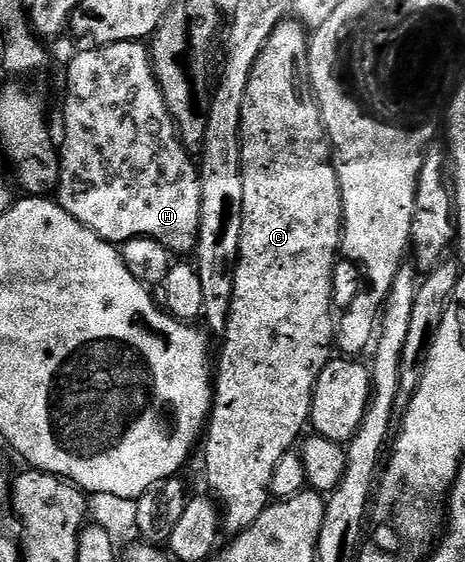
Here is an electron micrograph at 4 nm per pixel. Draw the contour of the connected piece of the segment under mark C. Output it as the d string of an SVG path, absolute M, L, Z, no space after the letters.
M283 19L272 31L271 37L264 43L262 50L259 53L259 57L256 59L254 66L252 67L251 77L248 79L247 94L244 95L243 111L242 111L242 127L241 127L241 143L242 143L242 181L243 181L243 205L242 205L242 229L239 232L239 245L236 260L232 265L232 280L233 289L231 291L231 303L230 313L227 315L227 327L224 336L221 338L222 341L222 354L216 357L216 375L218 371L218 378L216 376L212 381L212 408L210 410L210 416L208 418L208 428L204 433L204 445L206 441L206 481L210 484L209 492L213 494L215 498L220 502L220 517L224 522L224 529L230 532L230 535L237 535L243 533L243 531L252 523L256 523L256 519L264 510L266 510L268 502L271 500L270 483L272 481L273 472L276 471L278 464L285 462L288 455L286 452L295 445L296 442L303 436L302 428L307 428L310 420L310 404L312 403L312 395L314 394L314 384L316 379L320 375L320 371L326 365L326 362L331 360L332 353L330 353L330 345L332 349L332 342L336 337L336 325L332 320L330 321L330 296L334 293L334 285L330 282L330 276L334 273L334 256L337 258L340 253L340 242L342 240L342 196L338 190L338 176L334 171L334 162L332 160L332 150L329 141L326 140L326 128L322 126L322 120L320 119L320 111L318 110L318 104L314 98L314 92L310 90L310 79L306 75L306 68L308 67L308 47L310 46L308 40L307 30L304 28L301 21L297 19Z

